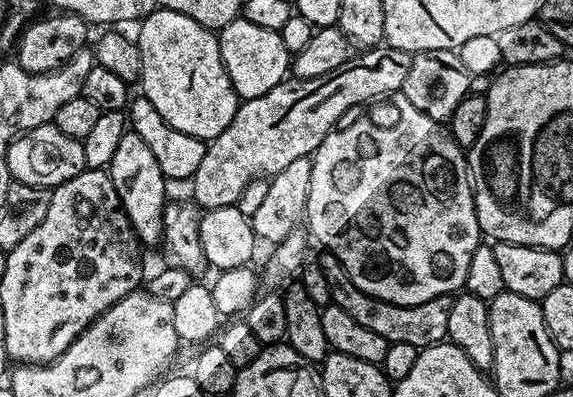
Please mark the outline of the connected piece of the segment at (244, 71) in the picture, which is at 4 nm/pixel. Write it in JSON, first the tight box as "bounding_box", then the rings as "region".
{"bounding_box":[218,17,290,100],"region":[[[238,17],[220,30],[218,38],[222,65],[226,65],[226,73],[241,100],[262,97],[262,93],[270,93],[270,89],[283,83],[289,74],[290,52],[286,45],[282,45],[282,37],[278,31],[261,29],[243,17]]]}

